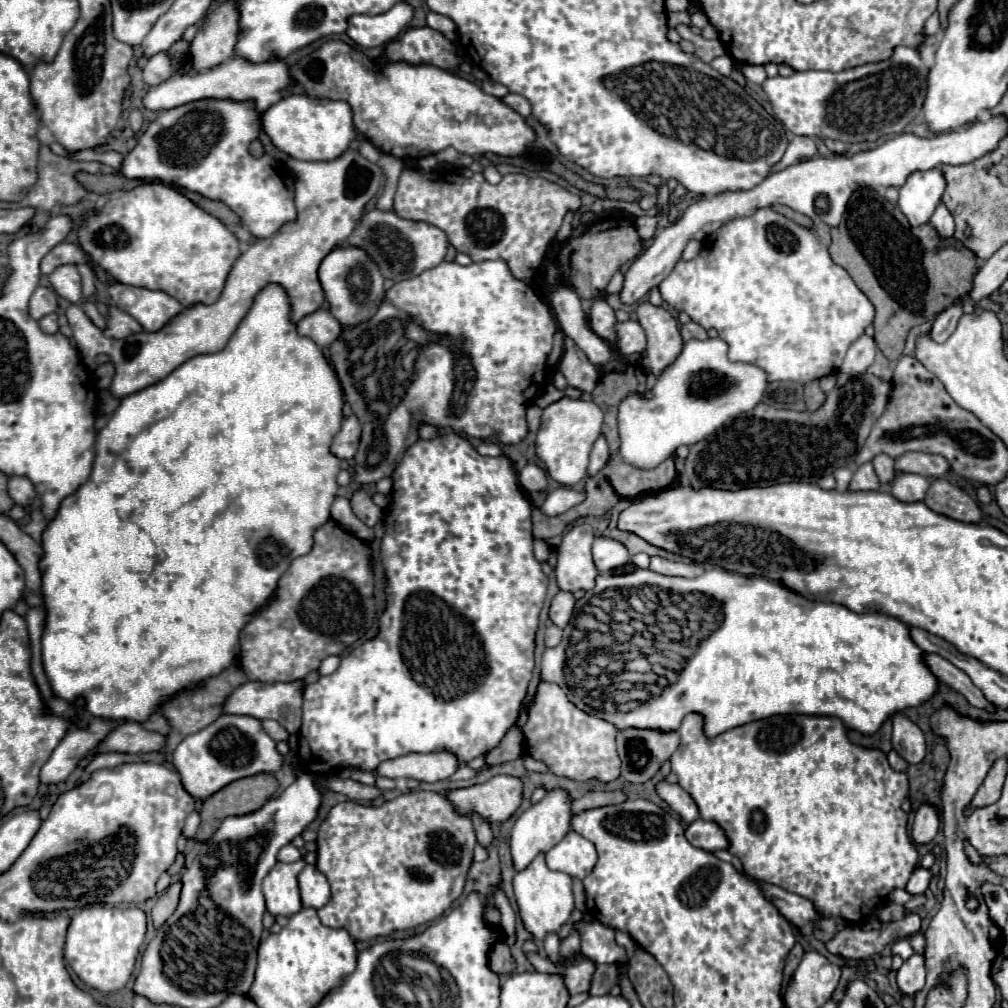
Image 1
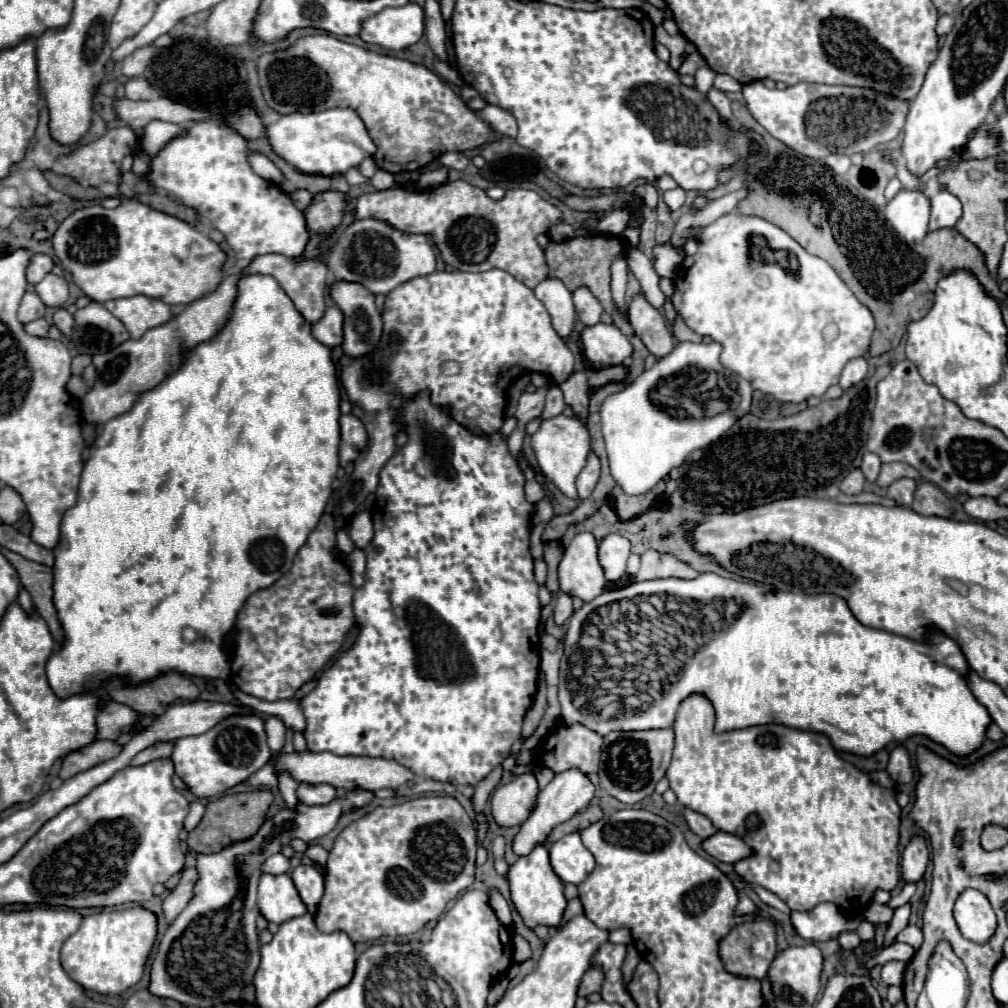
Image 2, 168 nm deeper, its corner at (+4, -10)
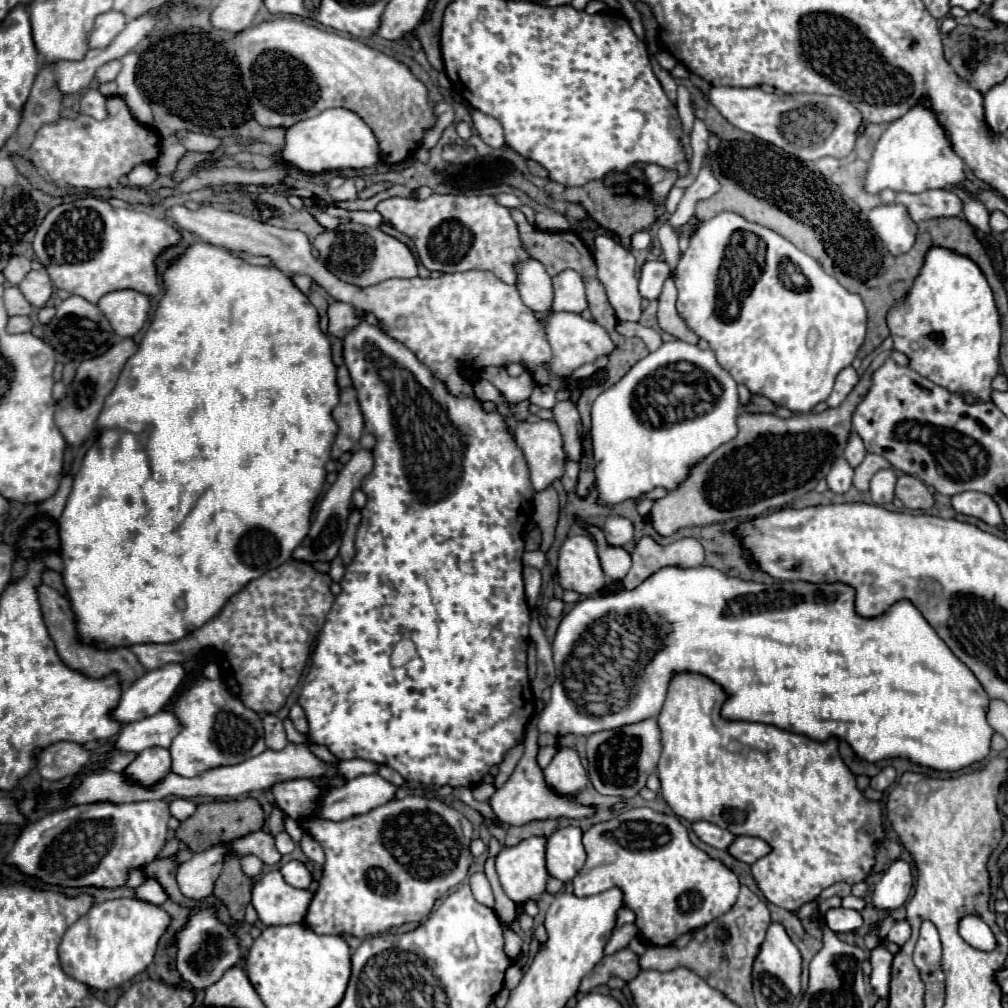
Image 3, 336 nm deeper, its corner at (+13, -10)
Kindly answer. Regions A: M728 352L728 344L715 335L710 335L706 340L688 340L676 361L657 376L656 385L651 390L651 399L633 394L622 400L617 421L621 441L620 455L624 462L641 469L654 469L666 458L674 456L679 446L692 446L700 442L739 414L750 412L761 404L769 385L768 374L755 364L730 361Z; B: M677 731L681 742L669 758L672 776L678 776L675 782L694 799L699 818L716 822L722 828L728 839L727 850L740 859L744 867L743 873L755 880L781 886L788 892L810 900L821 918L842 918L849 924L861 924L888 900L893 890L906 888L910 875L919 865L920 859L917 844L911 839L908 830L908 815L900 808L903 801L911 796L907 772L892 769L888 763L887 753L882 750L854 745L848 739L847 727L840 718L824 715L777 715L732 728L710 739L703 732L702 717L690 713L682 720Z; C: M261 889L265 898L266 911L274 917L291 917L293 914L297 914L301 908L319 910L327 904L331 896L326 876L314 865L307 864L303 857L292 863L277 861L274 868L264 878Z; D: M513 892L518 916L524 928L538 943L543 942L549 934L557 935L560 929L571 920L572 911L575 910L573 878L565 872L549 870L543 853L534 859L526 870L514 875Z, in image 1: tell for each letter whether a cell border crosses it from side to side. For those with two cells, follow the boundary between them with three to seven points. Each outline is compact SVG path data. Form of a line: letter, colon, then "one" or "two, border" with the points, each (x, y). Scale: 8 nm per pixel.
A: one
B: one
C: two, border (307, 864), (296, 878), (300, 903), (303, 907)
D: one

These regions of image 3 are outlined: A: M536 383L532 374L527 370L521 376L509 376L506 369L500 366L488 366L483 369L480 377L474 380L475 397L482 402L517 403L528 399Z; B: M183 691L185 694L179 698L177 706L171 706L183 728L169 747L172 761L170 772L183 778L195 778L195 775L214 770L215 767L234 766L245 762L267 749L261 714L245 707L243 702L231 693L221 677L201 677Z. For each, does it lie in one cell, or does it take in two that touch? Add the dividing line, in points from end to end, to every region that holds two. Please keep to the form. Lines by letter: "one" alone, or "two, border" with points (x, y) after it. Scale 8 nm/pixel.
A: two, border (479, 378), (482, 377), (490, 381), (506, 399)
B: one

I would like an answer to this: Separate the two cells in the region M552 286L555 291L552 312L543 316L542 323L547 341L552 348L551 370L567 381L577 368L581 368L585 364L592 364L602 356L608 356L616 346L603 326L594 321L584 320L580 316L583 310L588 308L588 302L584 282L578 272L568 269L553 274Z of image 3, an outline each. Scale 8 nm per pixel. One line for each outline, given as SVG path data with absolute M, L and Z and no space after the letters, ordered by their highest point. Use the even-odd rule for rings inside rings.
M568 269L553 274L552 286L555 291L553 312L572 312L580 315L588 308L584 282L575 270Z
M552 311L543 316L542 323L547 341L552 348L551 370L566 381L577 368L585 364L592 364L602 356L608 356L616 347L603 326L594 321L584 320L579 314Z

